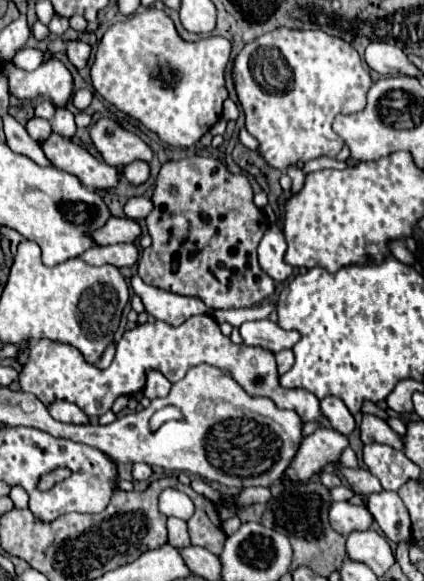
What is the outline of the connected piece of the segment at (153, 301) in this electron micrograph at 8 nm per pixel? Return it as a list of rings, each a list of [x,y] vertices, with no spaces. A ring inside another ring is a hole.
[[[141,277],[131,279],[133,291],[141,297],[145,309],[159,321],[165,321],[169,325],[181,325],[193,315],[209,313],[205,303],[199,297],[187,297],[163,291],[159,287],[151,287],[141,281]]]

